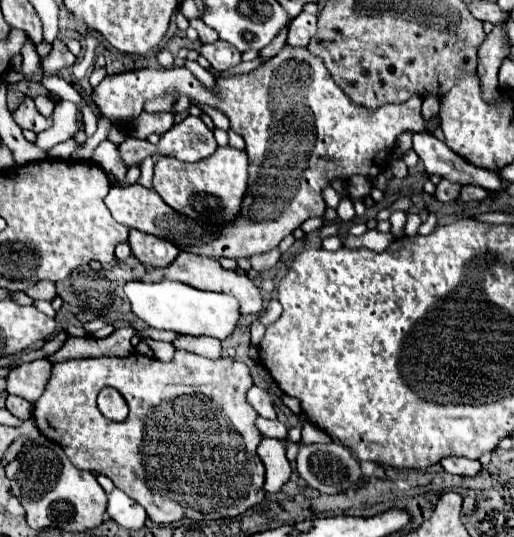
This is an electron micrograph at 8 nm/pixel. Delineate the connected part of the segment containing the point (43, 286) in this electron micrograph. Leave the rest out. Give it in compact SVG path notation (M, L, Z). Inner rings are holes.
M39 280L39 282L33 284L31 288L27 288L25 294L31 296L33 300L53 300L53 296L55 296L55 282Z

